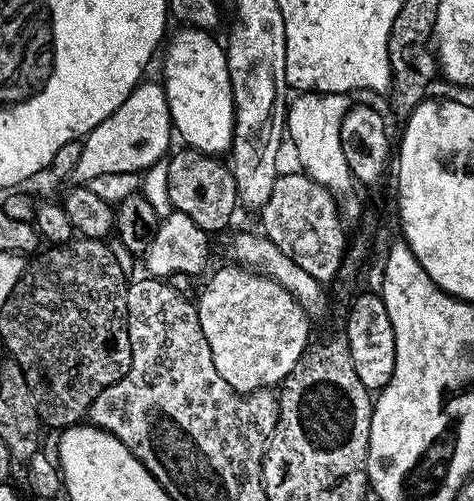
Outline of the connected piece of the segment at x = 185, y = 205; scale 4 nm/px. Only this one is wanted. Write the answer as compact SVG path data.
M191 147L181 148L181 153L173 152L167 158L168 186L170 187L170 203L175 212L190 215L194 223L209 235L215 235L219 229L224 229L232 221L232 216L238 210L236 195L236 180L231 168L224 165L219 156L210 153L200 153Z

